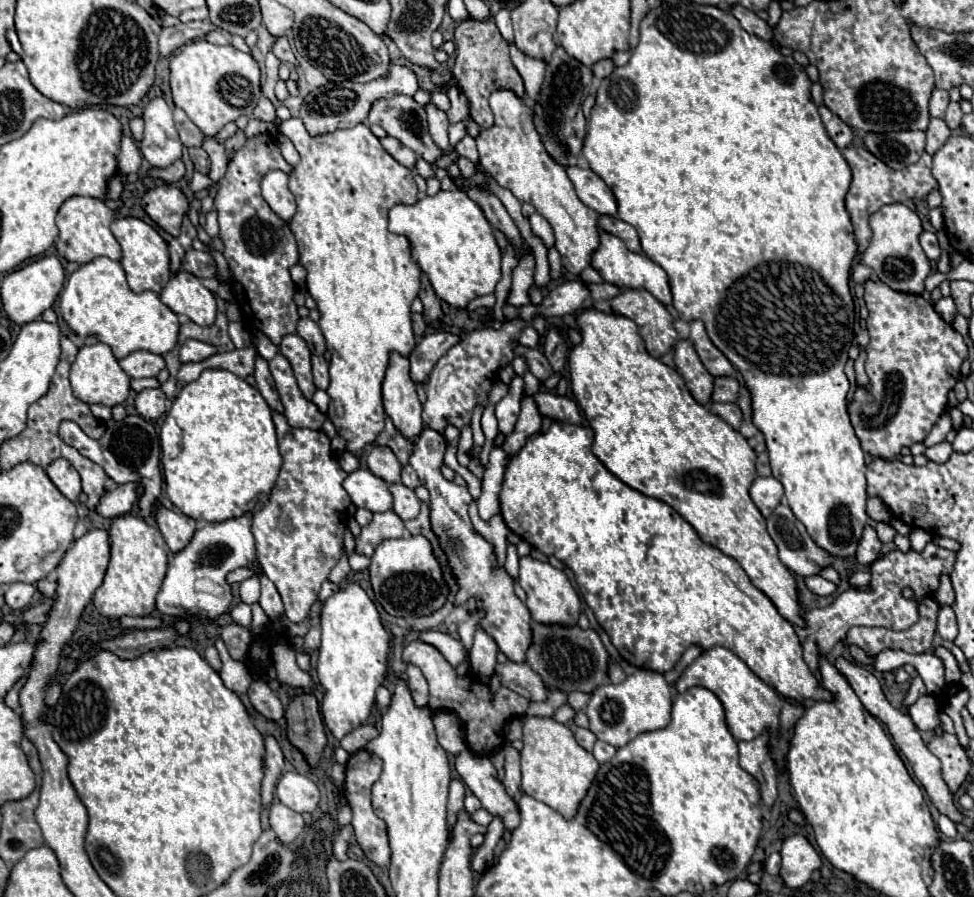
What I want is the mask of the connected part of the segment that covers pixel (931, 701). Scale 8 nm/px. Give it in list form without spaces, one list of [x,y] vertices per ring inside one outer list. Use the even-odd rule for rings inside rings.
[[[926,694],[922,695],[914,705],[908,707],[908,713],[918,729],[932,731],[936,725],[940,725],[938,715],[940,715],[939,708],[942,708],[942,705],[941,700],[937,700],[937,697]]]

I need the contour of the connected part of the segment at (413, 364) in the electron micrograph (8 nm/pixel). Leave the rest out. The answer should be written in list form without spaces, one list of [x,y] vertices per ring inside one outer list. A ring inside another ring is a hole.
[[[434,331],[434,333],[426,335],[408,357],[410,359],[410,377],[416,383],[426,383],[436,361],[458,341],[460,339],[456,335],[444,333],[444,331]]]

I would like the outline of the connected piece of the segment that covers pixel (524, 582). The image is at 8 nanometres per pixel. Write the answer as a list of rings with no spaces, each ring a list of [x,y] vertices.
[[[522,557],[518,583],[528,595],[526,605],[534,621],[542,621],[542,625],[578,625],[582,603],[564,571],[552,567],[550,563],[540,563],[540,561],[534,561],[532,557]]]

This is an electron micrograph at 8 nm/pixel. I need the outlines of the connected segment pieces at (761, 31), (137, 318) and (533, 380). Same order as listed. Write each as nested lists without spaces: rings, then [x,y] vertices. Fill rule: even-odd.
[[[732,5],[732,7],[730,7],[730,15],[738,17],[740,25],[742,25],[748,33],[756,33],[758,37],[762,37],[762,39],[766,39],[766,41],[772,39],[772,29],[768,27],[768,23],[762,21],[756,13],[748,11],[746,7],[742,7],[742,5]]]
[[[98,257],[68,277],[60,293],[60,313],[84,345],[106,343],[112,347],[116,359],[128,357],[140,349],[162,355],[174,349],[178,341],[176,313],[172,313],[152,291],[132,293],[122,265],[108,257]]]
[[[529,370],[525,372],[523,379],[524,384],[526,384],[522,393],[523,396],[533,395],[539,391],[539,380]]]

